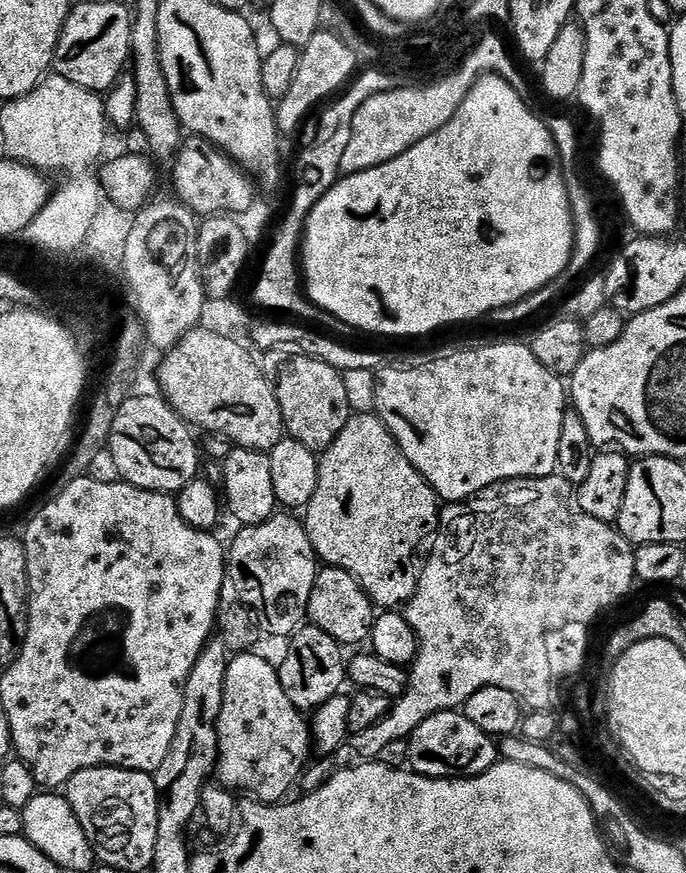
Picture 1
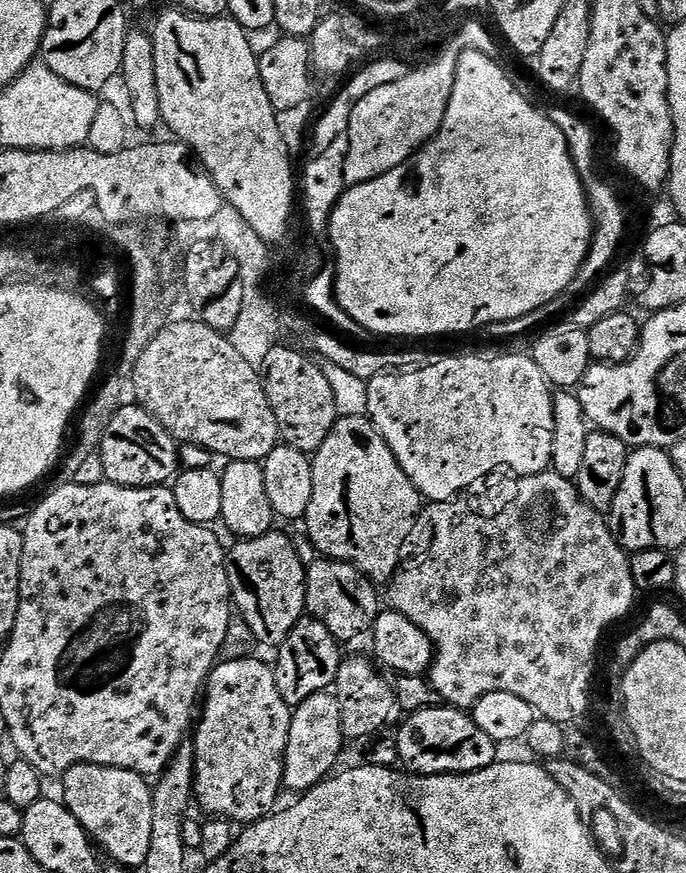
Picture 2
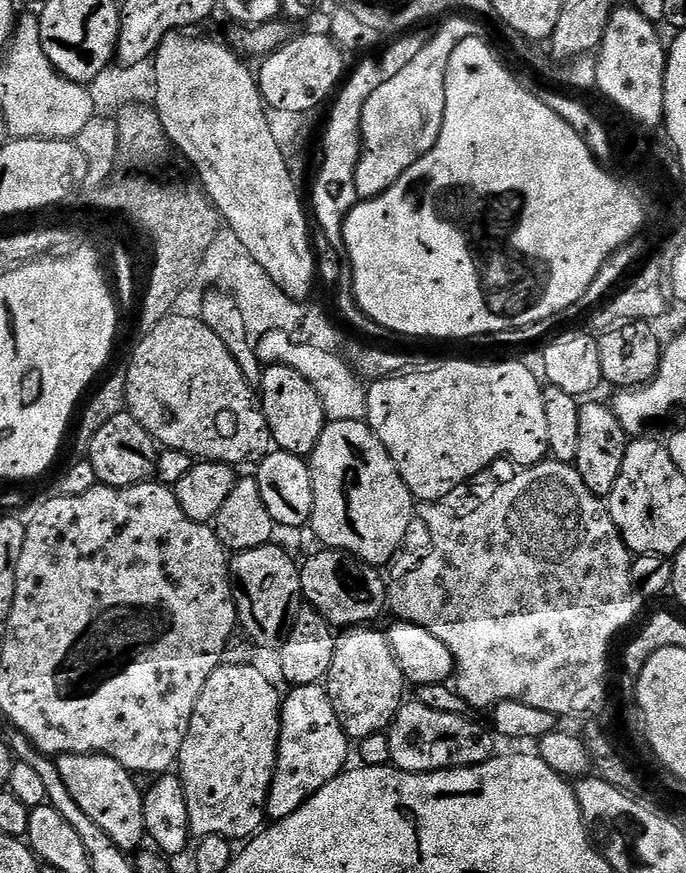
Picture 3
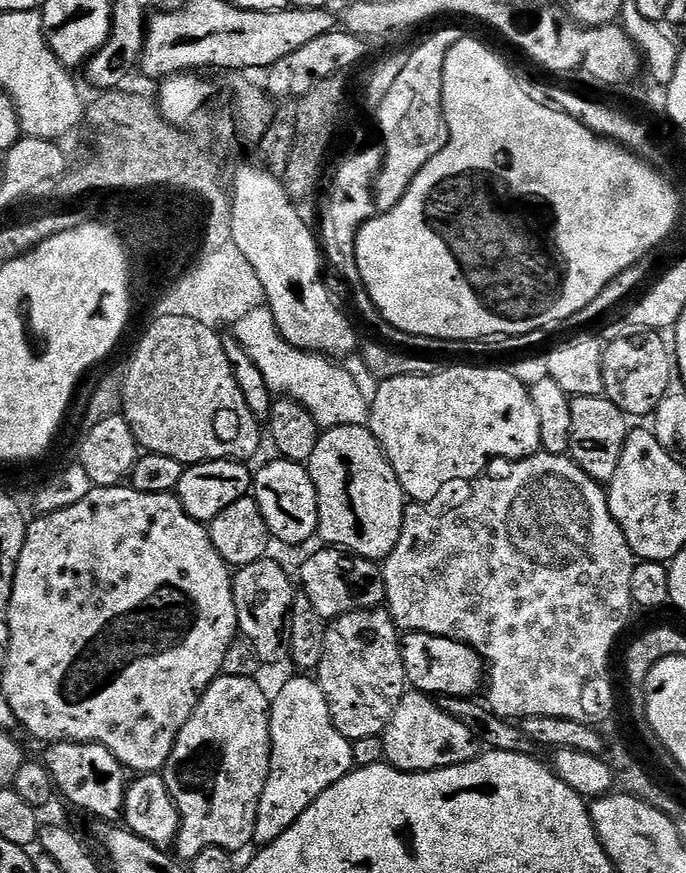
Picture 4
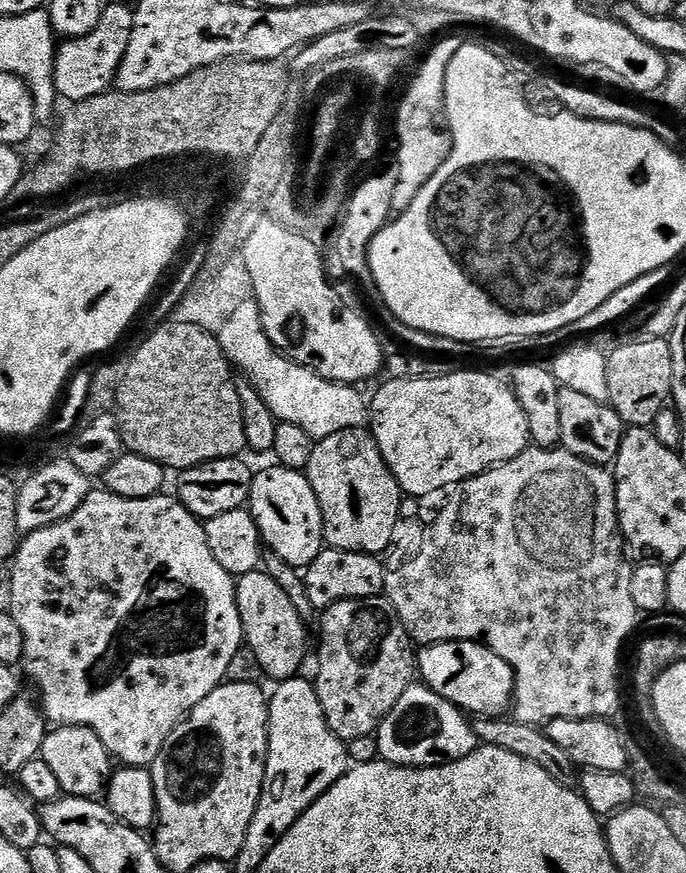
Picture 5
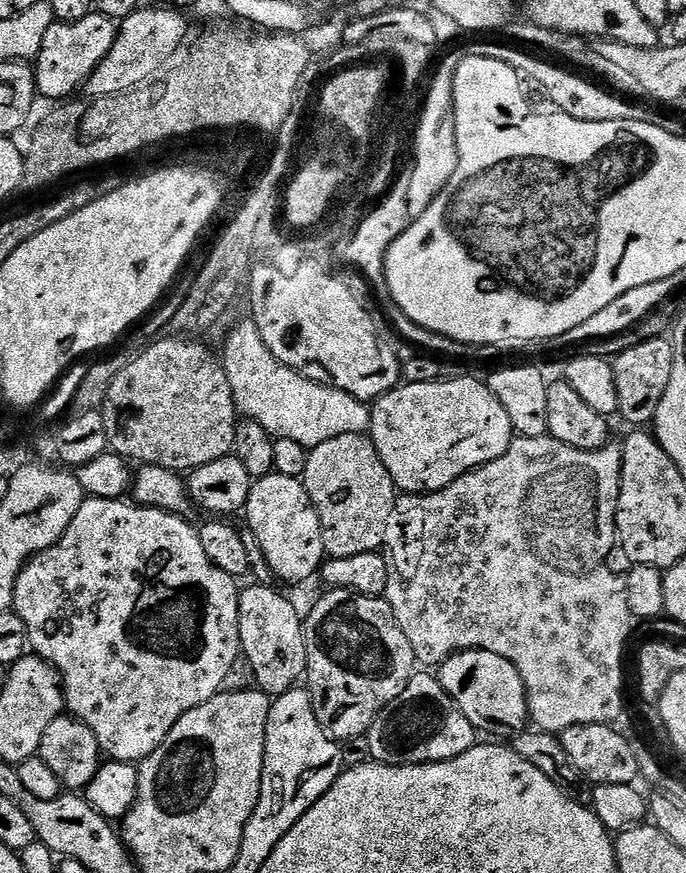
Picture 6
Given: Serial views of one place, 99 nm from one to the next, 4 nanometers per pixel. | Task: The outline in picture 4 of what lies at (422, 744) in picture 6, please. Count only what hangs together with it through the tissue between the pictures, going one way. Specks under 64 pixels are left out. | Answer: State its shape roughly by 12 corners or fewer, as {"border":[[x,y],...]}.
{"border":[[405,691],[382,735],[387,763],[433,772],[480,741],[433,697]]}

